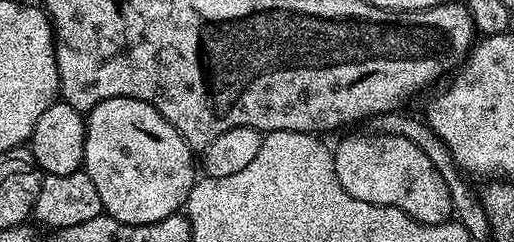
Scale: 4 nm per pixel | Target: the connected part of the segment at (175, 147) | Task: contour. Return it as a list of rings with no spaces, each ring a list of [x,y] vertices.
[[[124,96],[121,98],[109,98],[105,102],[93,106],[90,112],[86,113],[85,119],[87,122],[87,129],[85,130],[85,154],[83,155],[82,171],[87,172],[89,178],[93,178],[93,186],[97,186],[97,194],[101,197],[101,206],[106,215],[111,216],[117,222],[141,226],[142,224],[161,222],[161,218],[174,216],[184,205],[186,205],[189,194],[193,190],[193,186],[197,179],[197,173],[195,173],[195,160],[191,157],[191,155],[193,155],[193,149],[191,145],[187,143],[187,139],[184,138],[154,106],[141,102],[140,100],[134,100],[133,98],[125,98]]]

